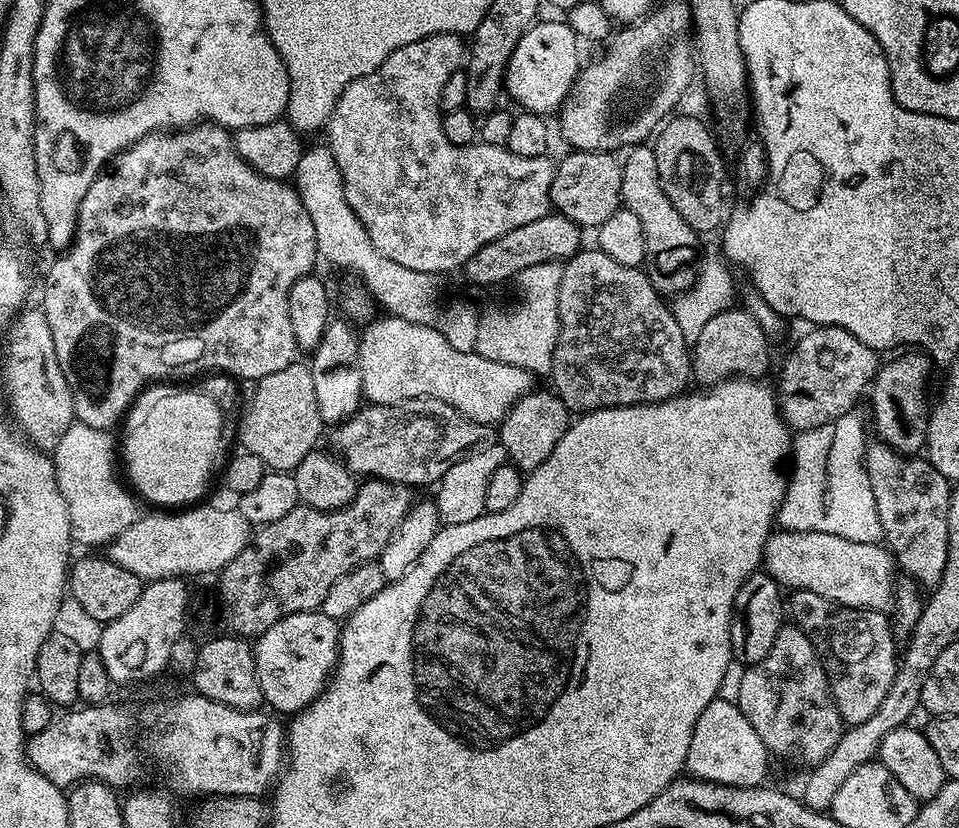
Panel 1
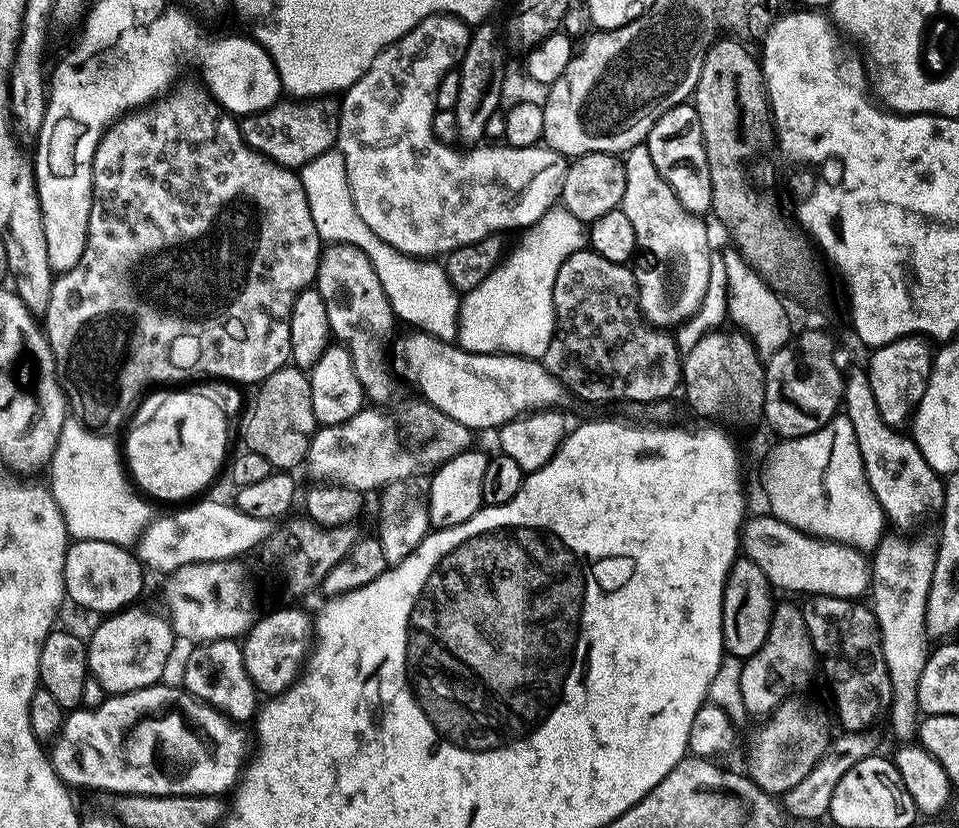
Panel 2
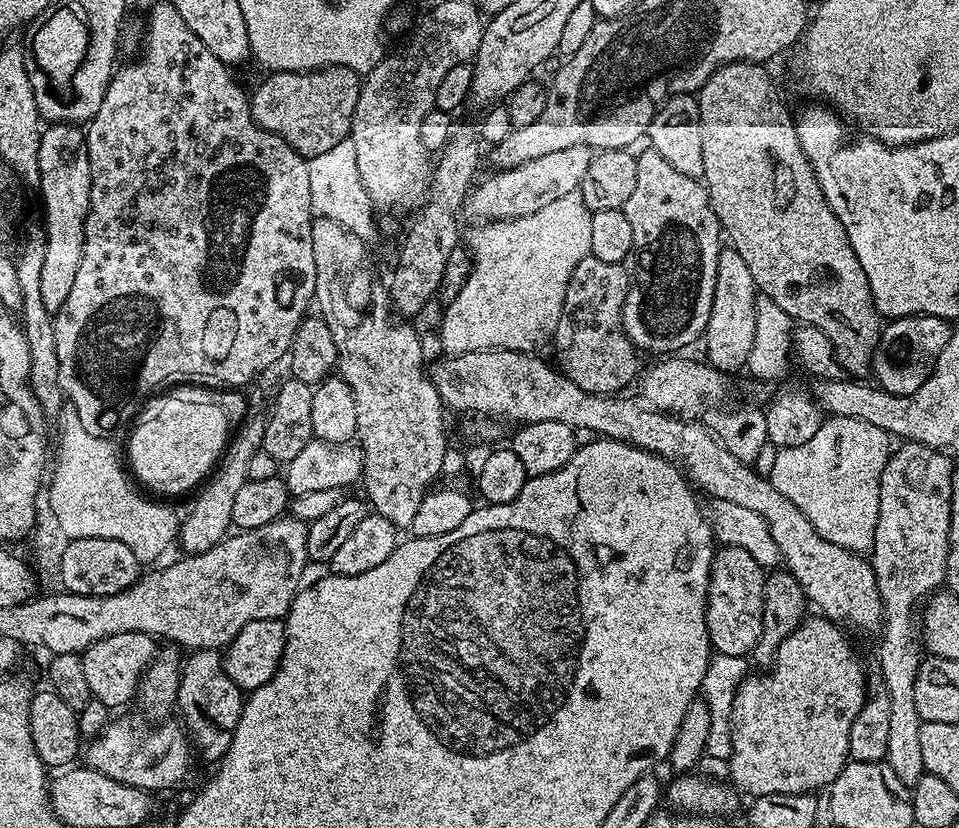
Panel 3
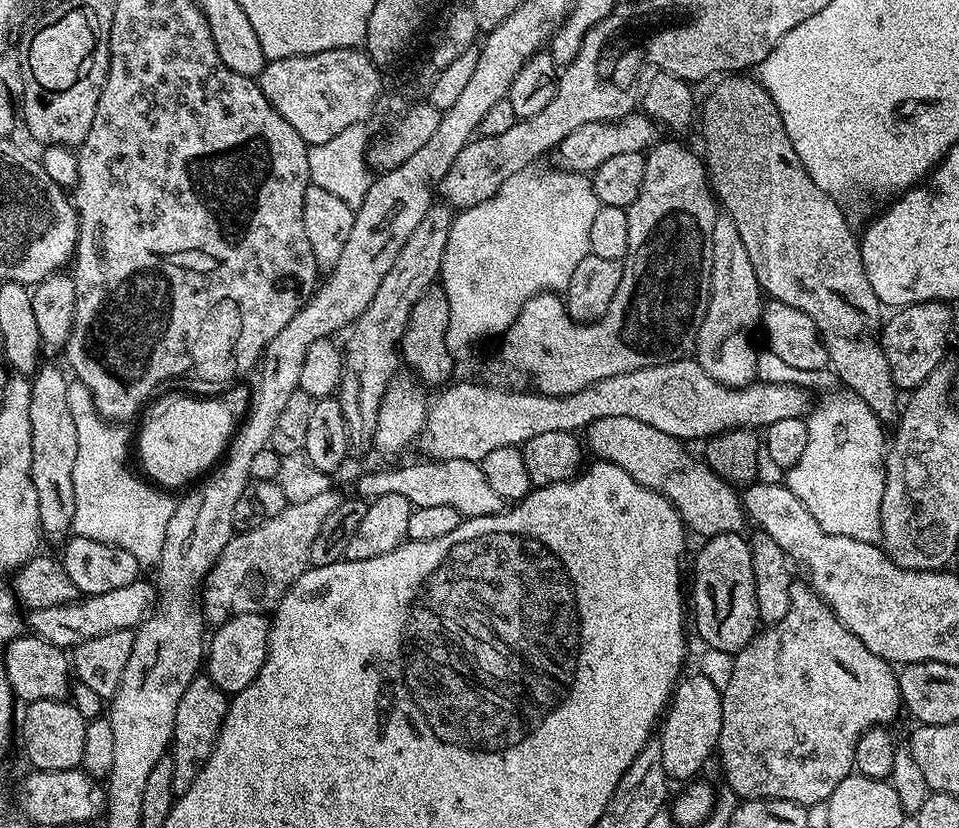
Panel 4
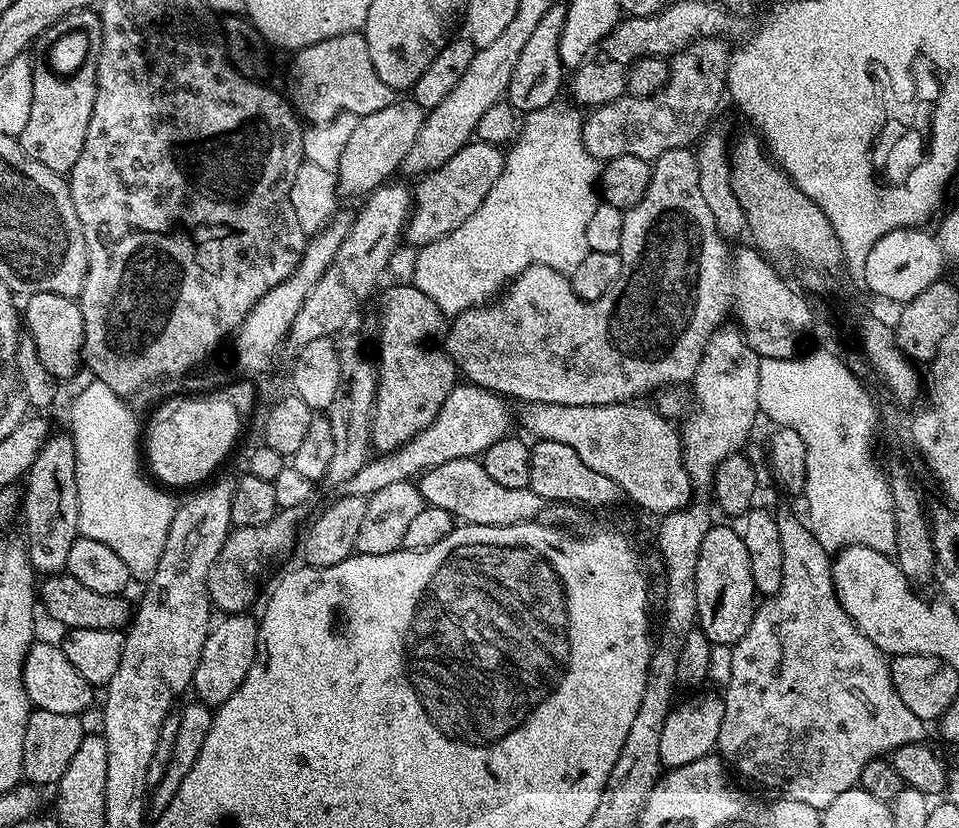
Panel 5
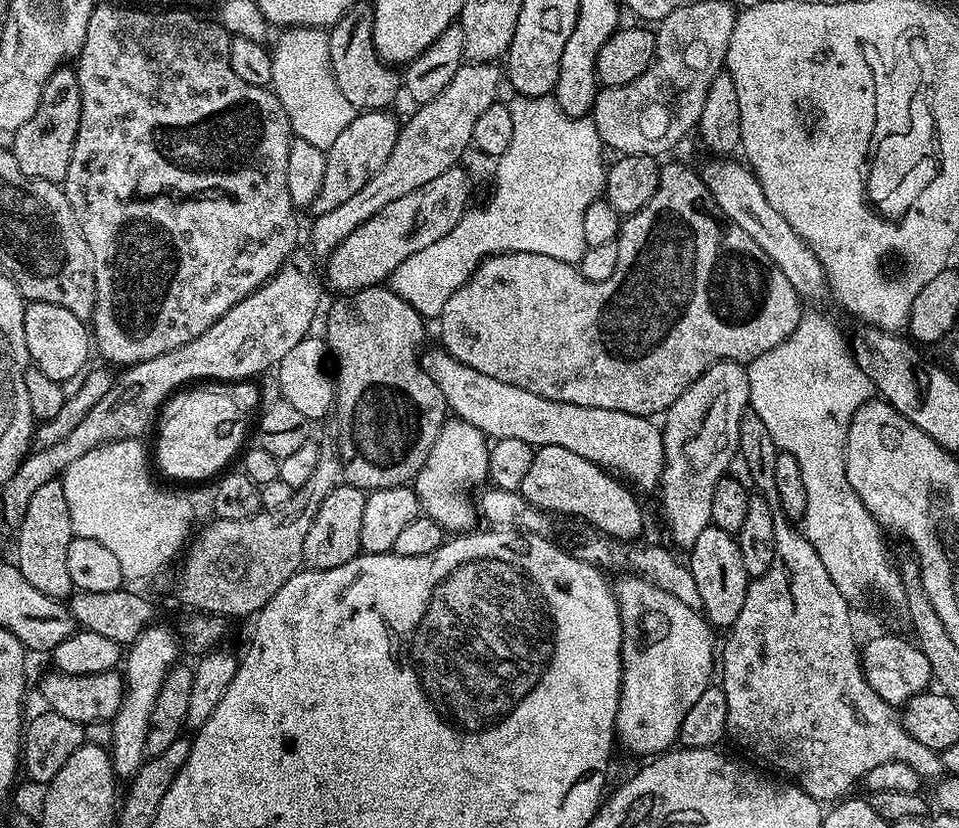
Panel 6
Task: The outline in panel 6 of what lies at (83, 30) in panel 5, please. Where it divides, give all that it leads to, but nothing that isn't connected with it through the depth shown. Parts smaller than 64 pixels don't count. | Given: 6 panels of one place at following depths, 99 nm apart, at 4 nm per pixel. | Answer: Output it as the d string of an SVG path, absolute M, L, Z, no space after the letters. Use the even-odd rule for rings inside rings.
M61 66L57 72L50 74L46 86L42 90L42 98L38 102L38 110L34 110L34 118L26 122L17 132L11 133L10 151L18 161L22 174L30 178L42 178L51 184L60 184L66 178L66 169L70 166L70 154L74 150L74 138L78 132L78 122L82 112L82 98L78 90L78 78L75 67Z

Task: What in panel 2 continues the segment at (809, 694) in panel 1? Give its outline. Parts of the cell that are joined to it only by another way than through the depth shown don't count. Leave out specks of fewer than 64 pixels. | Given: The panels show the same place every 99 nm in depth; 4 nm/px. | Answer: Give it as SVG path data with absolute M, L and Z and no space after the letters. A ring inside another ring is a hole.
M777 603L772 610L766 642L743 661L740 689L749 715L765 717L777 705L793 695L792 690L807 682L818 668L818 657L812 649L812 639L806 630L804 609L797 604Z

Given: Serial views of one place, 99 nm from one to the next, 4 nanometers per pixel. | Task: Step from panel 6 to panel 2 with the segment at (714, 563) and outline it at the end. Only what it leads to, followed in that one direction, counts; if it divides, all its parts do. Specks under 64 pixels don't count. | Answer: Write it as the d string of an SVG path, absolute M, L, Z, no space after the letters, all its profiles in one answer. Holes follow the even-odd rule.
M738 558L726 578L722 598L722 626L724 627L724 647L727 655L745 658L752 656L766 642L770 618L774 607L774 589L766 574L746 558Z

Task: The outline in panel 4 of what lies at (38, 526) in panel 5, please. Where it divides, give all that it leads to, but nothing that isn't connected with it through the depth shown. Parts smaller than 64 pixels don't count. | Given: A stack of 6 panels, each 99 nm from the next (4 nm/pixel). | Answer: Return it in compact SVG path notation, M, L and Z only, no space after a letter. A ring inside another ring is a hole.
M41 363L31 377L32 389L28 392L26 410L30 414L30 474L34 478L34 490L38 490L38 518L40 530L45 537L63 541L72 532L74 518L74 458L78 456L78 429L70 414L70 402L66 398L69 377L59 372L52 364Z

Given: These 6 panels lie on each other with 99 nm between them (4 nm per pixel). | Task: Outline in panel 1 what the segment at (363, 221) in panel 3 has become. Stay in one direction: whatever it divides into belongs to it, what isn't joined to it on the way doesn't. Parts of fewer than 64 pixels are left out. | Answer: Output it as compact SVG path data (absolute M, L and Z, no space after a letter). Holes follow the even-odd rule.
M327 146L320 148L305 147L300 154L300 161L294 173L294 187L302 198L302 206L306 206L306 214L310 214L310 222L314 222L316 235L316 251L332 264L340 268L349 268L357 272L359 283L367 288L373 301L387 315L406 318L406 322L431 324L454 346L454 350L474 352L476 339L480 333L481 323L476 312L468 304L456 300L452 308L448 308L440 316L440 304L436 301L437 277L431 272L422 270L406 270L406 266L398 266L391 258L386 258L374 242L370 242L370 234L366 234L366 226L350 210L350 202L346 202L342 174L338 170L338 162L334 162L334 154Z

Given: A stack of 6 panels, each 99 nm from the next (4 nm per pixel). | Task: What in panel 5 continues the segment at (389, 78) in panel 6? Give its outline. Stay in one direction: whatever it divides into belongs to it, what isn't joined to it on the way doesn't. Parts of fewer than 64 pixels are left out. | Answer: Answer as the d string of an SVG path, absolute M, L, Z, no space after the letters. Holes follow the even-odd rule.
M363 31L338 34L329 40L318 42L314 46L306 46L295 53L292 65L288 68L287 99L293 108L309 125L329 124L338 114L349 112L357 118L366 114L374 114L374 110L386 110L386 106L394 103L394 93L378 73L374 70L374 62L370 62L370 50L366 50L366 38Z

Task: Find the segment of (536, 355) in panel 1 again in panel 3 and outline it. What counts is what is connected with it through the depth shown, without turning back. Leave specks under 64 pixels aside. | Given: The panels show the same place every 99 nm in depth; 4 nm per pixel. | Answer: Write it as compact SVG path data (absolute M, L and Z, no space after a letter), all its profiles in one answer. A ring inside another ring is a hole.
M575 191L554 198L550 206L542 206L542 210L534 210L534 214L522 218L477 223L476 229L466 236L466 247L472 254L472 269L466 278L466 286L458 290L455 298L447 301L448 309L440 324L443 351L450 356L498 350L532 352L547 336L549 339L555 333L562 314L570 274L574 274L574 266L590 254L592 214L586 202L582 202L579 191Z

